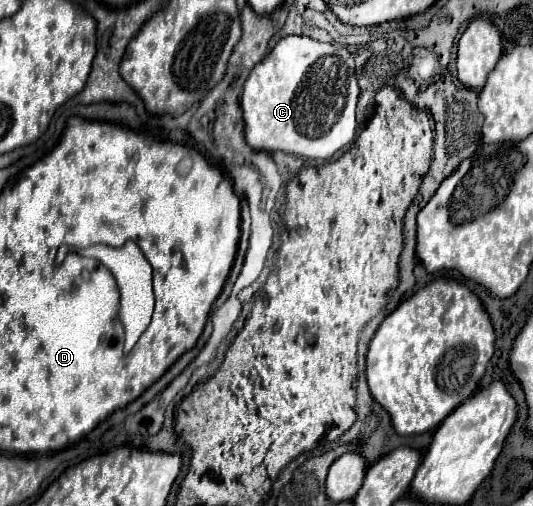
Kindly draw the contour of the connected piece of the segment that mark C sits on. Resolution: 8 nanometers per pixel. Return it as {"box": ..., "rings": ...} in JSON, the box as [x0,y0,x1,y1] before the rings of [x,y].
{"box":[240,36,360,160],"rings":[[[286,36],[272,48],[266,58],[262,58],[262,62],[252,68],[244,82],[240,106],[246,122],[246,142],[254,150],[286,152],[302,158],[328,160],[354,140],[358,94],[360,88],[356,82],[354,58],[344,46],[318,42],[308,36]]]}

